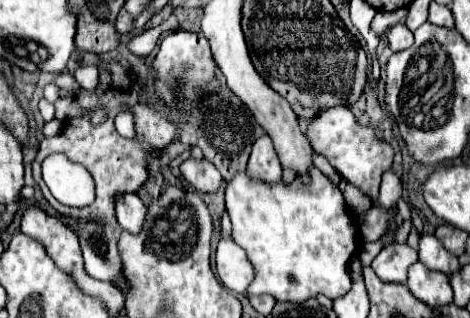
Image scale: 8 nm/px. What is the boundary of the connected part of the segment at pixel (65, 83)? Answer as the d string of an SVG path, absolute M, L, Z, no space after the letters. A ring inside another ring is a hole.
M61 73L55 80L57 86L62 89L67 90L68 92L72 92L73 94L77 95L81 91L81 86L75 78L69 73Z

